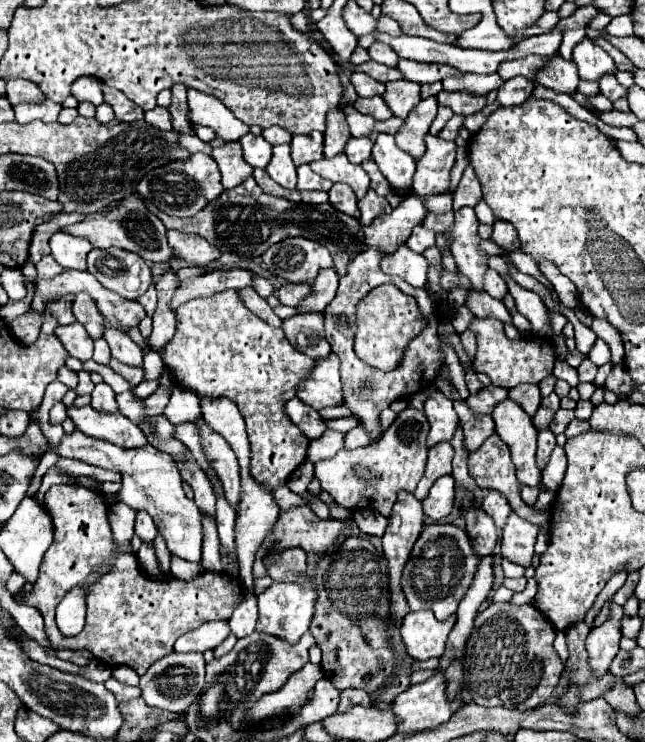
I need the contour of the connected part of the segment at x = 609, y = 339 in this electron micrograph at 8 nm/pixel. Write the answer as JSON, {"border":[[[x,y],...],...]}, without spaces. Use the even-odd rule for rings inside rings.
{"border":[[[594,318],[590,330],[610,346],[610,350],[612,350],[612,362],[614,362],[614,364],[618,364],[618,362],[624,360],[622,338],[620,338],[618,330],[616,330],[608,320],[598,320],[598,318]]]}

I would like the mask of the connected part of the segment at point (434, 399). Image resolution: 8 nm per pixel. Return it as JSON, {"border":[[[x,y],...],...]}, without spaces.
{"border":[[[432,390],[424,402],[424,412],[430,422],[428,446],[434,446],[442,440],[450,440],[458,426],[458,416],[452,408],[452,400],[444,396],[442,390]]]}

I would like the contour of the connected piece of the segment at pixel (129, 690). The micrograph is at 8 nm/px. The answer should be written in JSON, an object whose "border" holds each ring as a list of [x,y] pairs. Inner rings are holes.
{"border":[[[110,676],[104,686],[108,686],[108,690],[112,690],[112,694],[116,696],[118,702],[128,702],[128,700],[134,700],[134,698],[140,698],[140,688],[138,686],[128,686],[128,684],[122,684],[118,682],[114,676]]]}

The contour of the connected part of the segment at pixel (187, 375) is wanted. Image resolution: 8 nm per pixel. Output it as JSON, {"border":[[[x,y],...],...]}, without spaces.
{"border":[[[232,288],[216,292],[214,296],[194,298],[190,302],[182,304],[176,310],[176,320],[178,320],[176,334],[174,334],[172,342],[168,342],[168,346],[164,346],[164,350],[160,352],[174,384],[196,392],[200,398],[228,398],[228,400],[232,400],[240,408],[240,414],[246,420],[246,430],[248,430],[248,438],[250,438],[250,452],[252,452],[250,454],[252,456],[252,462],[250,462],[252,476],[268,488],[276,488],[276,486],[286,484],[290,474],[300,464],[304,464],[310,440],[286,416],[284,402],[296,396],[298,384],[310,376],[316,362],[310,356],[294,350],[292,344],[288,342],[288,338],[284,336],[282,328],[272,328],[264,320],[254,316],[244,306],[240,292],[232,290]]]}

